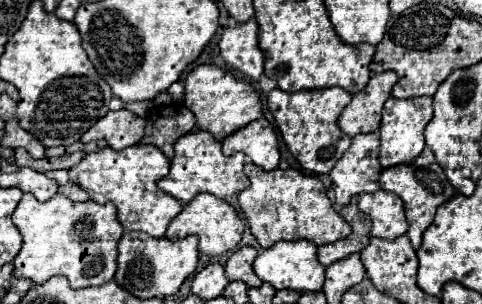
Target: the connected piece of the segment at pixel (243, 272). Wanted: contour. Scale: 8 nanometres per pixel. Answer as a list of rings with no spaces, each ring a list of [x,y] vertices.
[[[242,246],[240,250],[236,250],[226,262],[228,280],[242,280],[248,286],[260,286],[262,280],[252,270],[252,262],[256,256],[258,252],[252,246]]]

